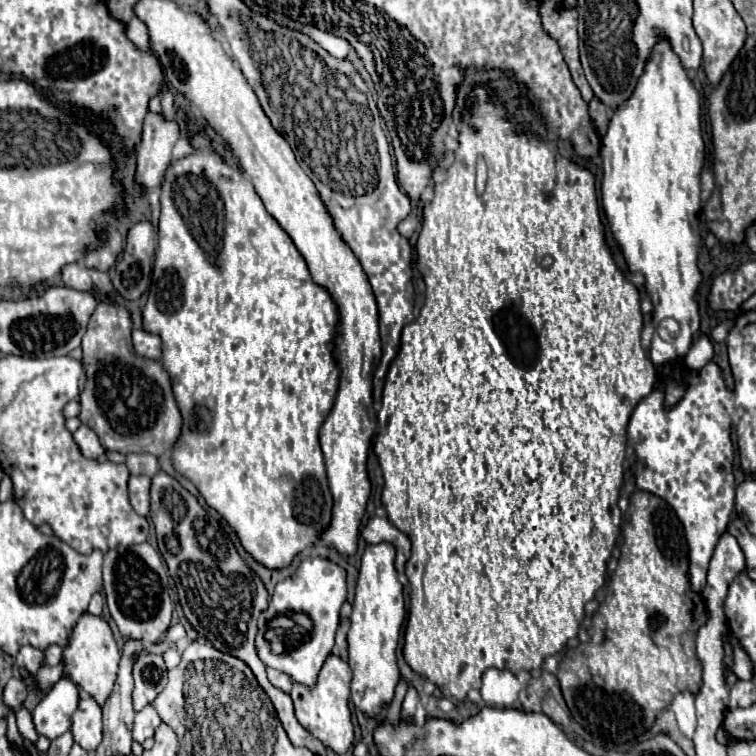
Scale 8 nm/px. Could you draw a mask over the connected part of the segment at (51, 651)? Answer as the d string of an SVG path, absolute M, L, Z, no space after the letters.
M60 645L48 647L48 649L44 651L44 657L46 657L46 665L50 665L50 667L58 665L58 663L62 661L62 647L60 647Z

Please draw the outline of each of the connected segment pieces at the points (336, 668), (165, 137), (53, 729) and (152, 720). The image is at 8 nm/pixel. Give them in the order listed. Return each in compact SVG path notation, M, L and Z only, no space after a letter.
M330 655L324 661L314 687L294 683L294 687L290 691L290 697L294 701L296 719L300 721L300 725L306 731L310 731L314 737L318 737L326 747L334 749L336 753L346 753L352 747L352 739L354 739L354 729L352 729L352 721L350 721L350 707L348 707L350 679L352 679L352 669L348 665L348 661L340 659L338 655Z
M146 113L136 167L136 183L142 189L156 187L162 181L170 165L170 151L178 137L180 125L176 121L168 121L162 113Z
M62 677L50 693L34 707L32 719L38 735L48 739L56 739L70 729L70 715L78 707L78 691L76 685Z
M152 705L144 707L142 711L138 711L138 713L136 713L136 719L134 719L134 729L132 729L134 741L144 743L144 739L154 737L154 731L156 731L156 727L158 727L160 723L162 723L162 721L160 721L160 717L156 715L156 711L154 711Z

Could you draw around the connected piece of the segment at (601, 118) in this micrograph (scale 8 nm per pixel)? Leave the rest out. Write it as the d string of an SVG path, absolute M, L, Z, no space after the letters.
M594 97L594 99L592 99L592 103L590 103L590 117L592 117L592 123L594 123L596 131L598 131L600 135L606 135L612 113L610 113L610 111L608 111L608 107L604 107L596 97Z

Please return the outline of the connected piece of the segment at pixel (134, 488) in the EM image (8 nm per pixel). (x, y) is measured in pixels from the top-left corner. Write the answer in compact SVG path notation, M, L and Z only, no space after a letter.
M130 475L128 479L128 493L130 493L130 503L140 515L148 515L148 505L150 505L150 479L146 475Z

